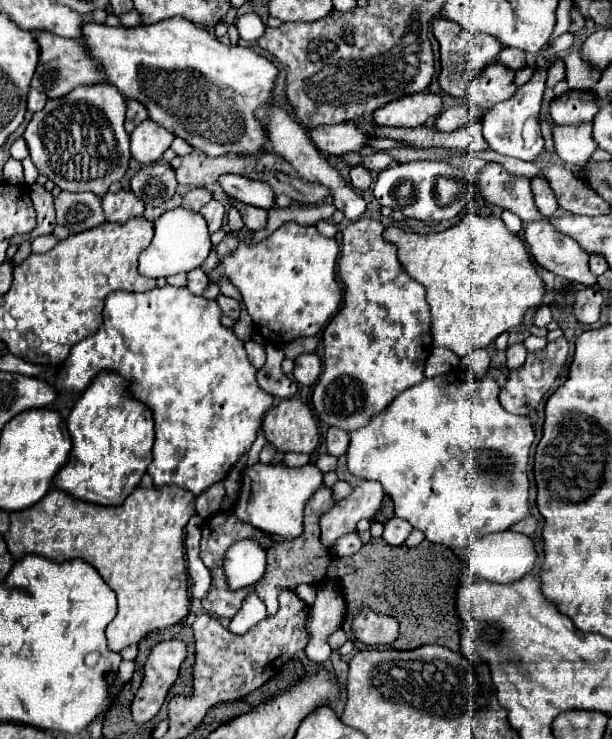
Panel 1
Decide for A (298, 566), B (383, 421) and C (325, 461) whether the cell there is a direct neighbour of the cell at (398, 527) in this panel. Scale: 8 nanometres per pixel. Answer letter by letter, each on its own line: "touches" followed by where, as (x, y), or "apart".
A: apart
B: touches (405, 519)
C: apart

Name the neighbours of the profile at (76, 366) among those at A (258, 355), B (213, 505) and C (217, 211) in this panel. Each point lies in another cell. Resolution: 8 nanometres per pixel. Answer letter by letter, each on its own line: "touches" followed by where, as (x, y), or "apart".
A: touches (248, 358)
B: touches (209, 487)
C: apart

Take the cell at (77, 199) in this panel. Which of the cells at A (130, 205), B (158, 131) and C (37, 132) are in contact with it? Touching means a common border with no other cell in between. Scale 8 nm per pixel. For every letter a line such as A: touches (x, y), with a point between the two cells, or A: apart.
A: touches (102, 209)
B: apart
C: touches (83, 191)

